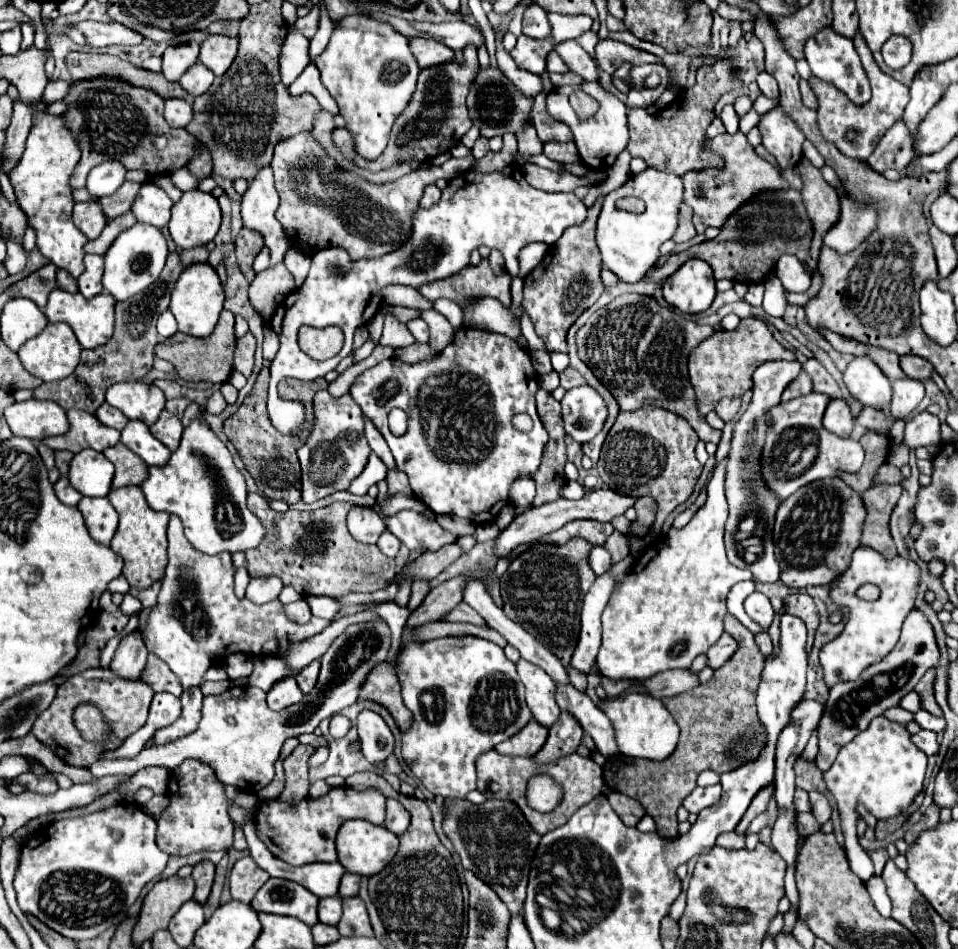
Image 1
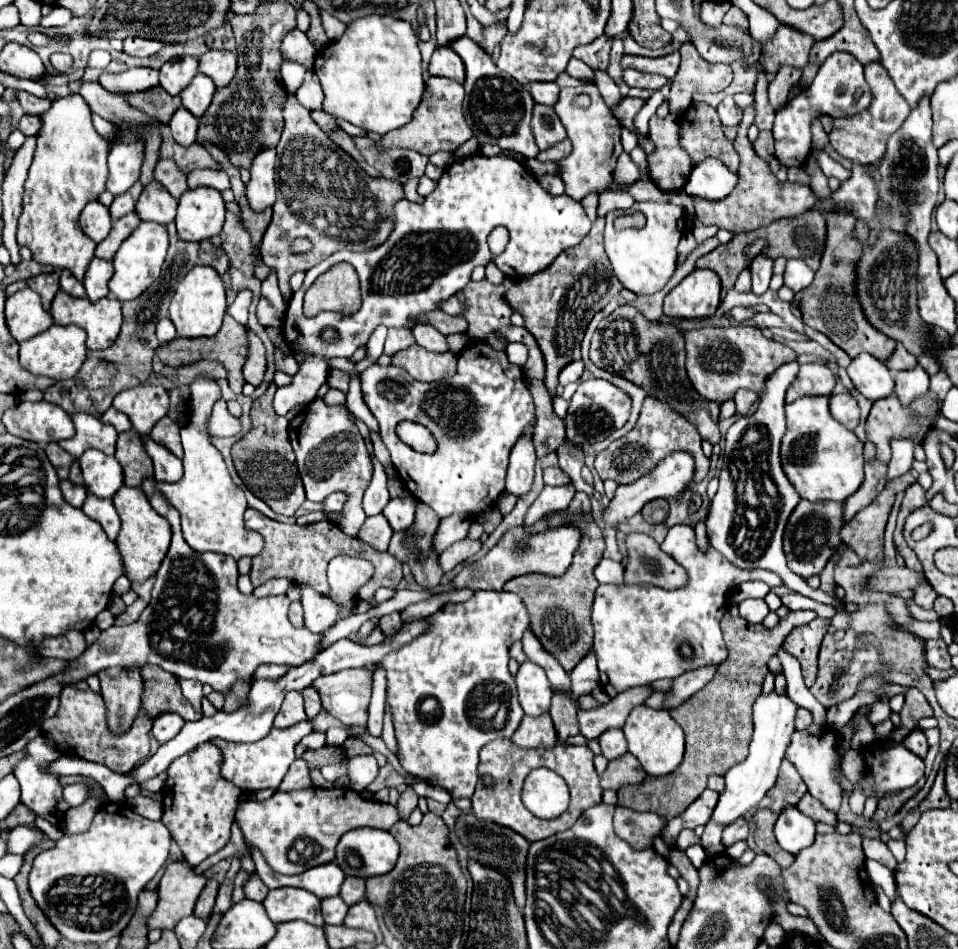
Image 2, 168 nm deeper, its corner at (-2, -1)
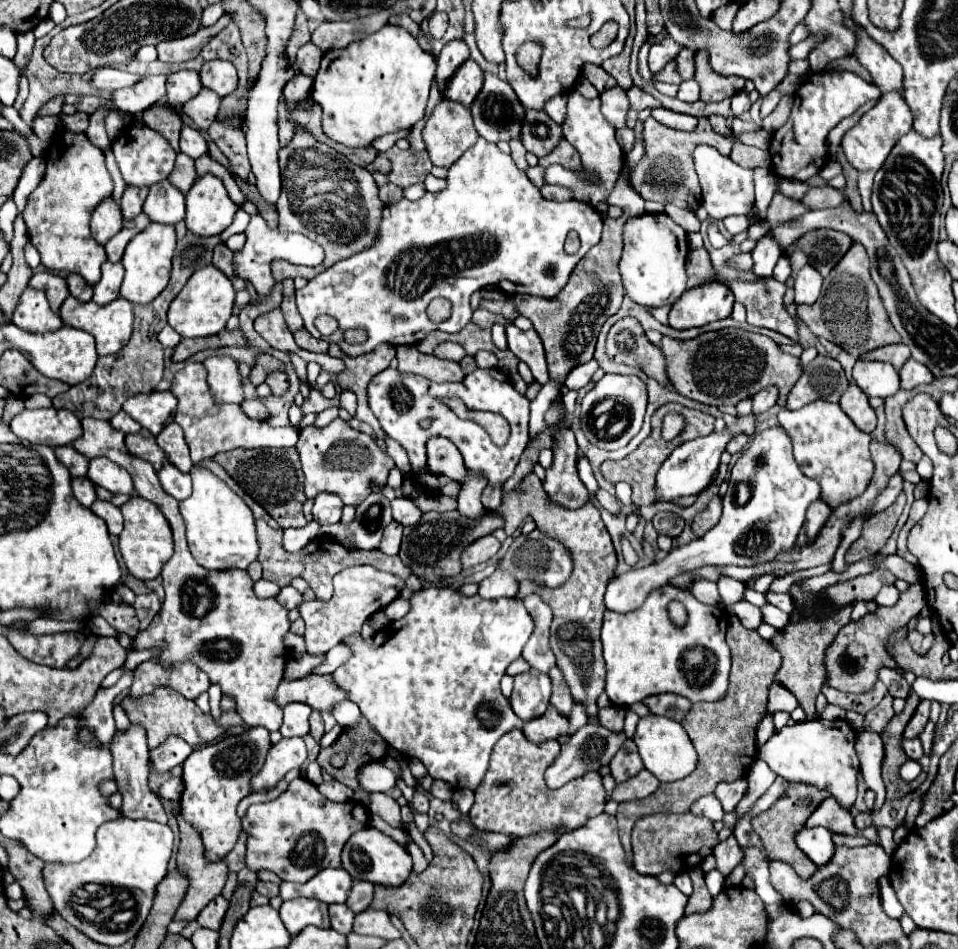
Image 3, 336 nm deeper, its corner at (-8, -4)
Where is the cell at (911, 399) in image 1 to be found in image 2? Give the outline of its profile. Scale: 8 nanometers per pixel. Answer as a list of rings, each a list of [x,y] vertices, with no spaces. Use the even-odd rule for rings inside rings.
[[[919,365],[907,371],[895,371],[893,379],[895,379],[895,393],[903,405],[909,405],[913,397],[919,397],[929,389],[929,375]]]

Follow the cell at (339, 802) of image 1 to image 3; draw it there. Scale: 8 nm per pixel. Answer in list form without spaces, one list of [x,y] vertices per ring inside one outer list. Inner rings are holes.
[[[295,778],[287,792],[283,792],[277,800],[265,804],[253,804],[243,816],[243,830],[247,832],[247,866],[257,872],[261,868],[275,872],[281,880],[289,882],[305,882],[313,878],[323,868],[341,868],[341,850],[343,844],[351,838],[351,834],[369,826],[369,812],[363,804],[355,800],[347,802],[331,802],[321,796],[319,790],[307,778]]]

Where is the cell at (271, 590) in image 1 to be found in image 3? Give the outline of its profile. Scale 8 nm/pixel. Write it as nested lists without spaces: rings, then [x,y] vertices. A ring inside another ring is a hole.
[[[361,564],[361,566],[345,568],[335,574],[335,592],[329,600],[315,598],[315,600],[305,602],[293,586],[283,586],[279,596],[275,596],[275,600],[281,606],[285,606],[287,610],[291,610],[293,606],[301,606],[301,618],[305,620],[305,626],[307,626],[307,630],[305,630],[307,652],[323,654],[323,652],[329,652],[343,638],[359,634],[363,622],[371,614],[375,614],[377,610],[387,606],[391,600],[395,600],[399,596],[399,592],[403,590],[403,586],[405,586],[403,580],[399,580],[397,576],[381,572],[367,564]]]

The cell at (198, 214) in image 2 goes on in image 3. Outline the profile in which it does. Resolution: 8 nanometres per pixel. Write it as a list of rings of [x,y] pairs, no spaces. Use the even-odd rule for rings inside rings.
[[[217,176],[197,178],[189,194],[185,196],[187,230],[197,236],[221,234],[237,212],[237,204],[231,204],[223,182]]]

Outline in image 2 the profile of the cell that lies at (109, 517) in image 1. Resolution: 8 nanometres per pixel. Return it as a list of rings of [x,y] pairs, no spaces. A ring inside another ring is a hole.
[[[87,495],[85,505],[81,509],[85,511],[87,517],[97,521],[105,529],[105,533],[111,541],[115,541],[115,537],[119,533],[119,515],[117,515],[111,499],[101,499],[101,497],[95,497],[95,495]]]

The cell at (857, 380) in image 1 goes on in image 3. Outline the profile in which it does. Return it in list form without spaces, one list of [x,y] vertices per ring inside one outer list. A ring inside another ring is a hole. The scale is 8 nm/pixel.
[[[857,360],[853,366],[853,380],[867,396],[883,400],[899,390],[899,374],[889,362]]]

